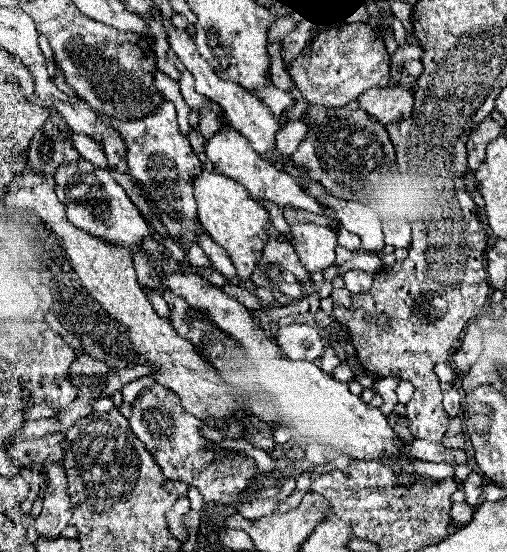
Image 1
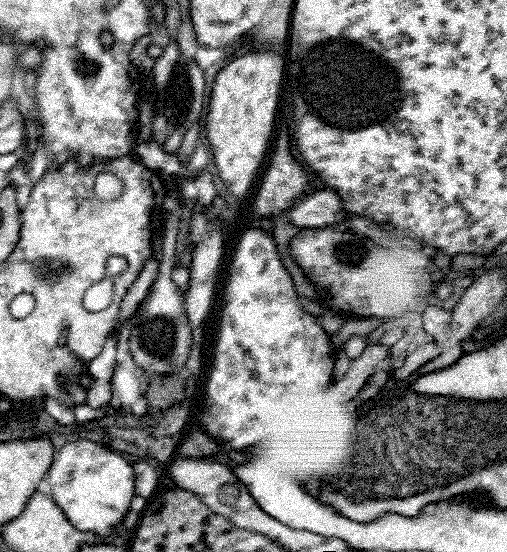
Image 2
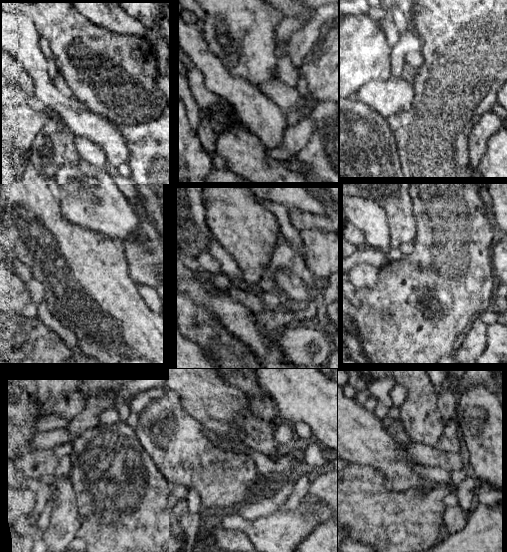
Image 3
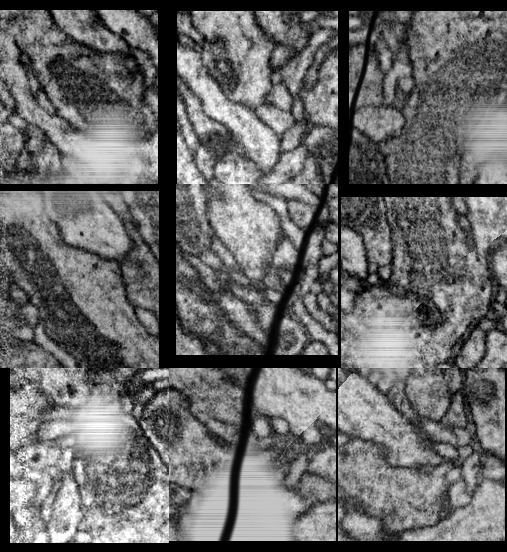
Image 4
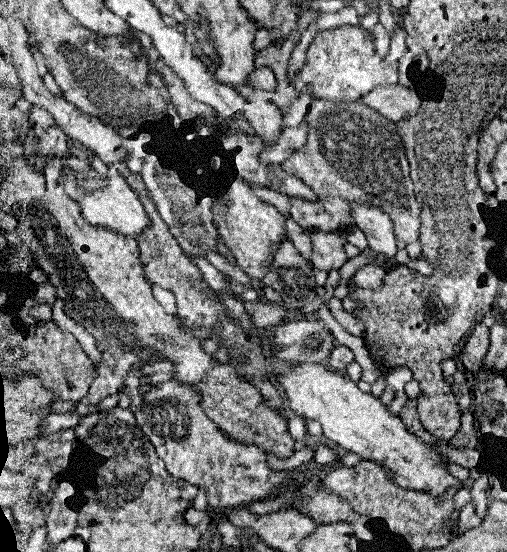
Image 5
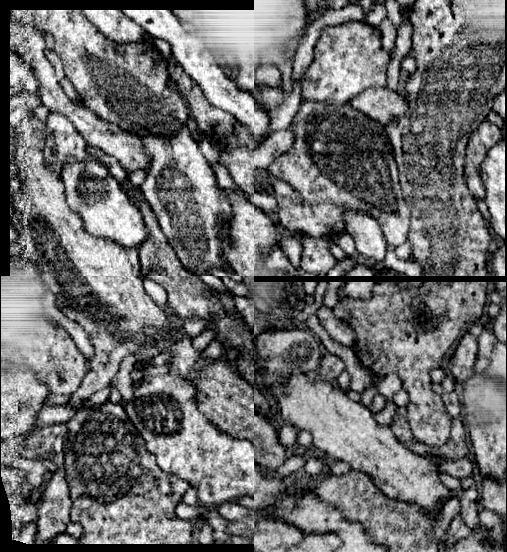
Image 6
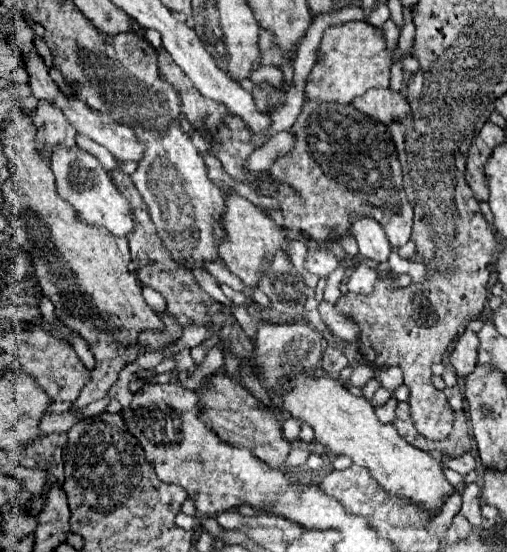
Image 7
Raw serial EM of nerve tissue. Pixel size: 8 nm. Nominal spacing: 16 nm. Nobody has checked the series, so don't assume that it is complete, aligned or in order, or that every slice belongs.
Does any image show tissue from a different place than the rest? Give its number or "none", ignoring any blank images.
2

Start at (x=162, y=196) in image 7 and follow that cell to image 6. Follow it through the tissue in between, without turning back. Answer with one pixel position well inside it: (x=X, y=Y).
(x=179, y=184)

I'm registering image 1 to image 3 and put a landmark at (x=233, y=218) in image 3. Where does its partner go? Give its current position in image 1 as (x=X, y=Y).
(x=226, y=214)

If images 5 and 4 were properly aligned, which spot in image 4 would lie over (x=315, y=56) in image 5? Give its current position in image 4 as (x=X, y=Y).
(x=329, y=75)

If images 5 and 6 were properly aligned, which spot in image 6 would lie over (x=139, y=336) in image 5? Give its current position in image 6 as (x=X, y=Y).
(x=131, y=330)

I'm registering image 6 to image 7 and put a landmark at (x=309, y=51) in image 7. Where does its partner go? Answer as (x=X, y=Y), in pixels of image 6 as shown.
(x=306, y=51)

